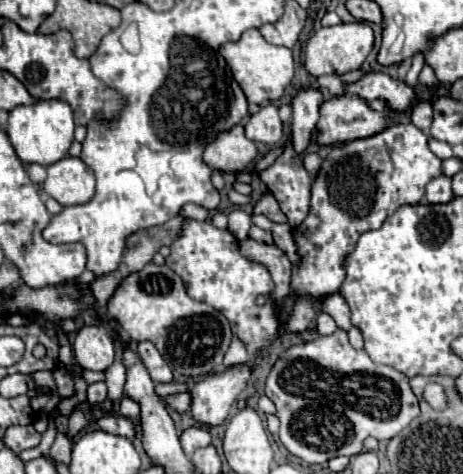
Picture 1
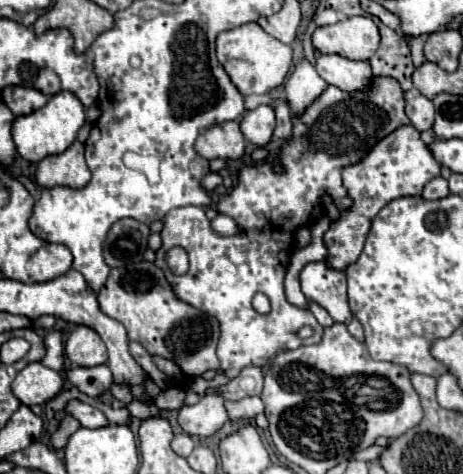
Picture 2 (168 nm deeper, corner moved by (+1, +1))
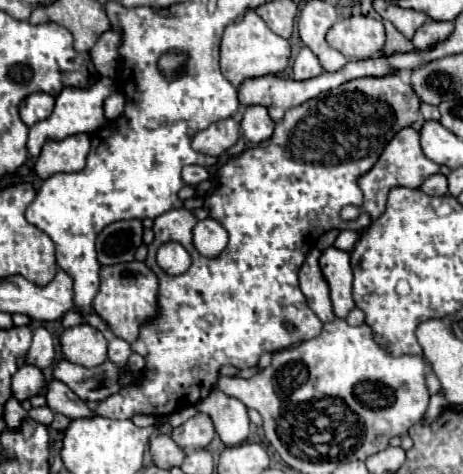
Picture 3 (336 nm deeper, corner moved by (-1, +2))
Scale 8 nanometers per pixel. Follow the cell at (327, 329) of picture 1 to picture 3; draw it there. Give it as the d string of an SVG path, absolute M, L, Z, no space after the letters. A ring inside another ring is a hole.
M311 249L305 263L299 269L299 285L303 295L307 297L307 303L311 307L311 311L323 321L333 321L333 307L331 307L331 299L329 299L329 287L321 275L319 269L319 249Z

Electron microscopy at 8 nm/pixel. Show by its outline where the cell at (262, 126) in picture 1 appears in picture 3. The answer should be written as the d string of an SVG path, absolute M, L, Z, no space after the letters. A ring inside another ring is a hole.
M263 105L247 107L243 121L241 121L241 131L243 131L245 139L259 145L273 135L273 127L275 127L275 123L271 121L269 111Z

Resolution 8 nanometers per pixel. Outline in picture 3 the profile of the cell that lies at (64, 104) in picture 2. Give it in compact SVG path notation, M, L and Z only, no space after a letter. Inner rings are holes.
M103 77L101 81L97 81L89 91L85 89L75 89L75 87L67 87L63 89L57 99L55 99L55 109L53 113L43 119L43 121L37 121L31 129L29 129L27 140L27 151L31 157L39 157L45 141L53 139L53 141L61 141L65 137L71 137L71 135L77 135L77 133L91 133L95 129L99 129L103 123L105 123L105 117L103 117L103 101L105 97L109 97L113 93L113 79L109 77Z

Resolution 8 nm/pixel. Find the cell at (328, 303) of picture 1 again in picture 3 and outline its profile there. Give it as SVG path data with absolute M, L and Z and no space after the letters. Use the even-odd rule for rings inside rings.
M329 247L323 251L321 259L321 273L329 285L333 311L337 317L345 319L349 311L355 307L355 301L351 297L351 265L349 265L349 253L339 251L335 247Z

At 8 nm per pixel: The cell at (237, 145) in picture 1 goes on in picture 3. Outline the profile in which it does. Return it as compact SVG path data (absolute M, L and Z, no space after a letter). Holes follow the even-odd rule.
M233 117L221 119L193 137L193 149L203 155L219 157L225 149L233 147L239 141L239 135L241 135L239 123Z

